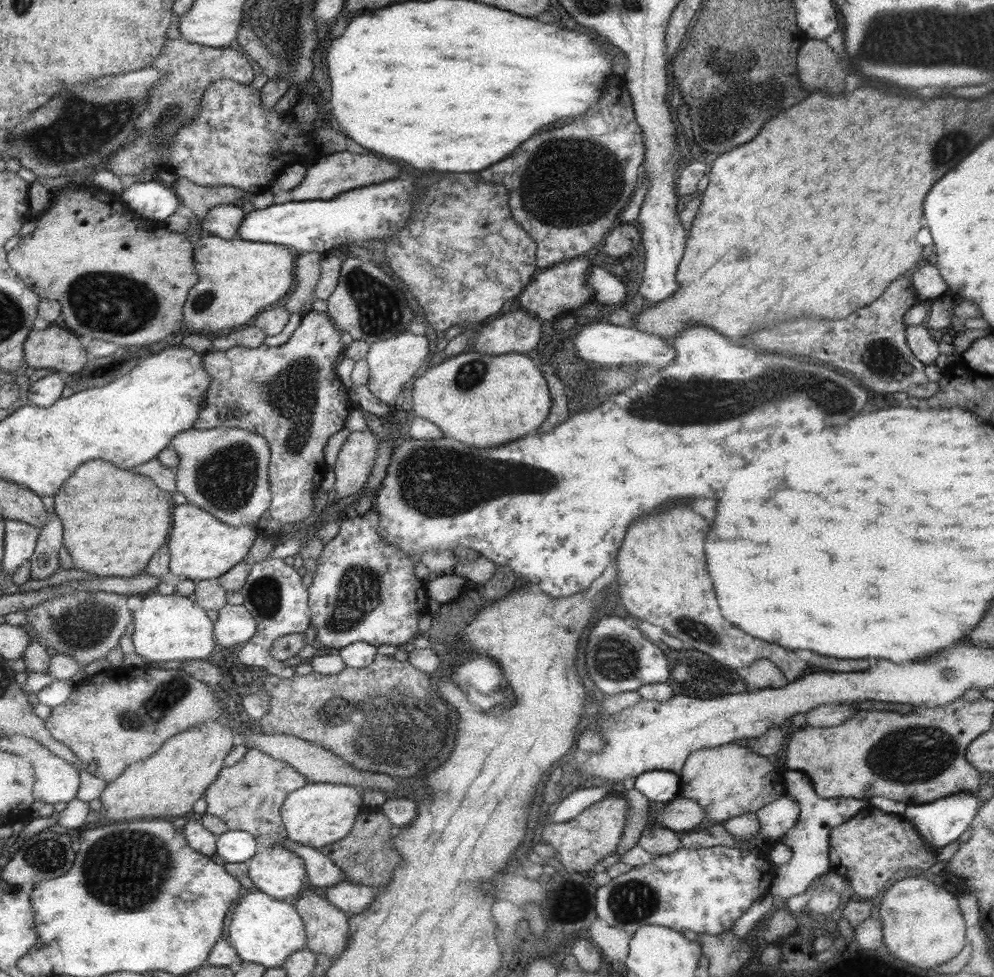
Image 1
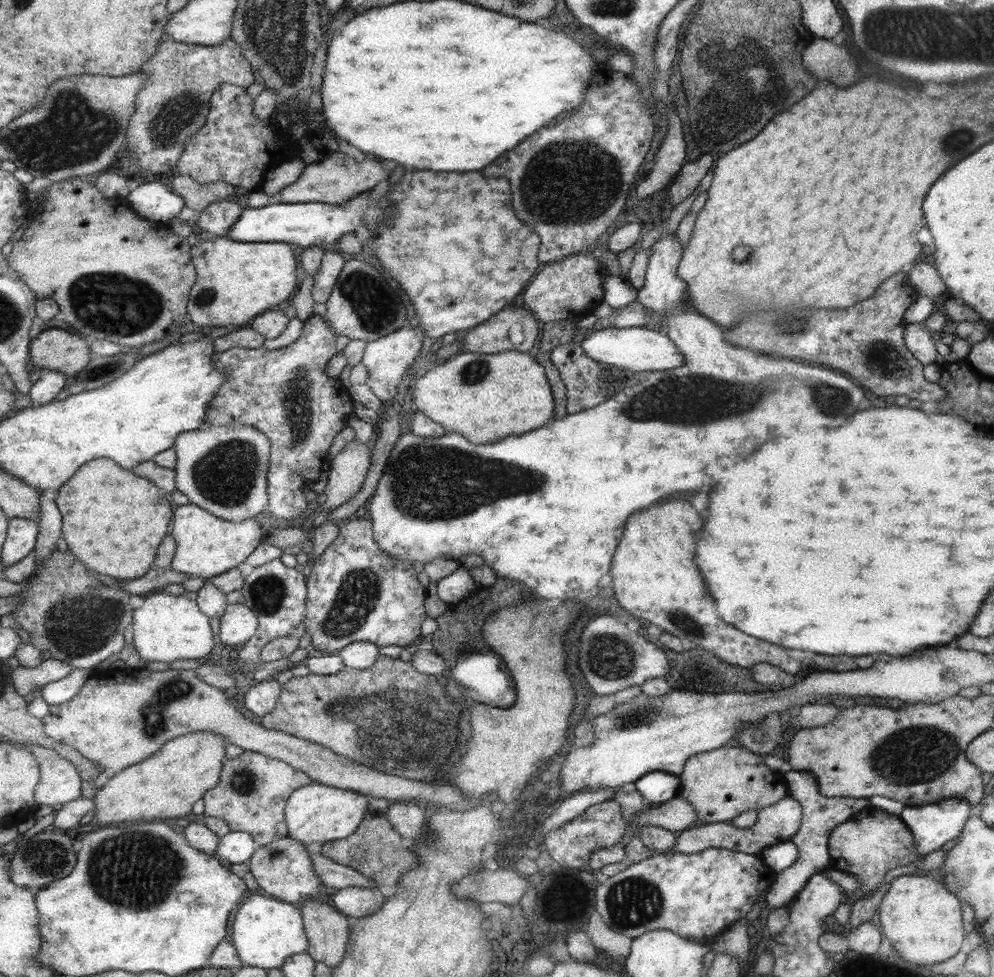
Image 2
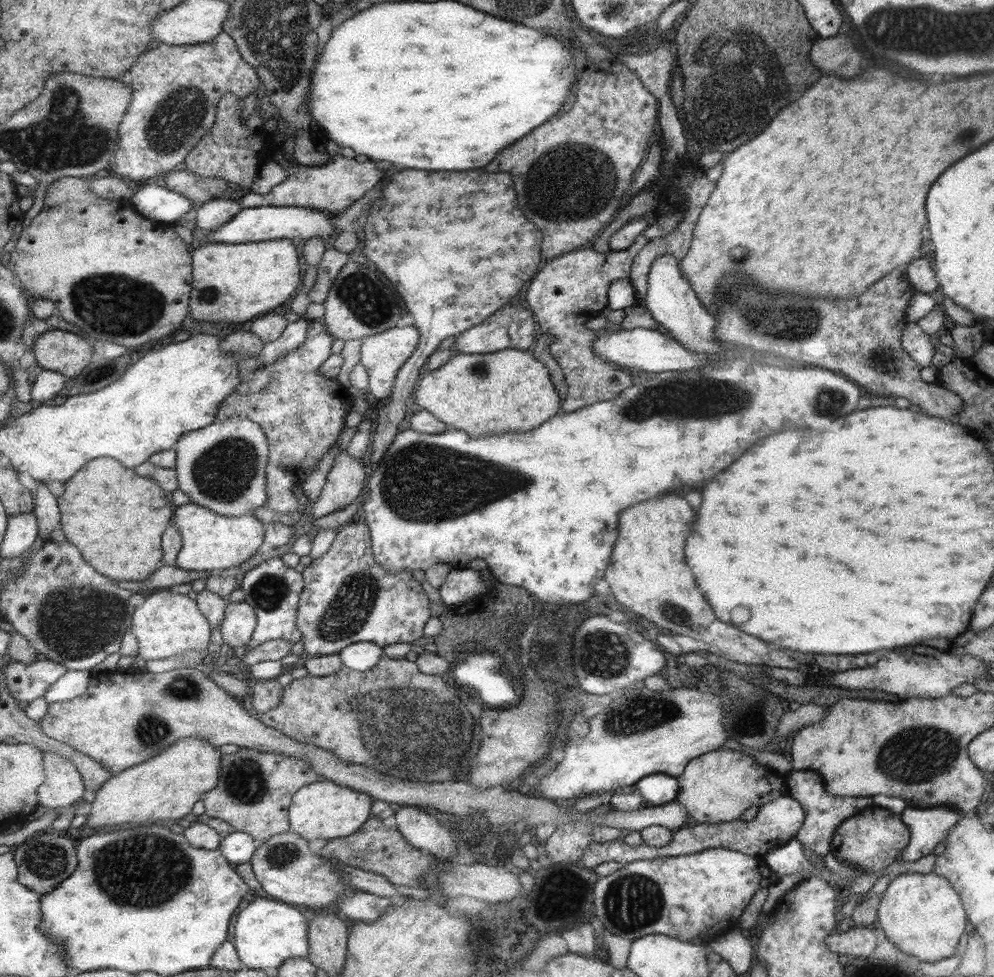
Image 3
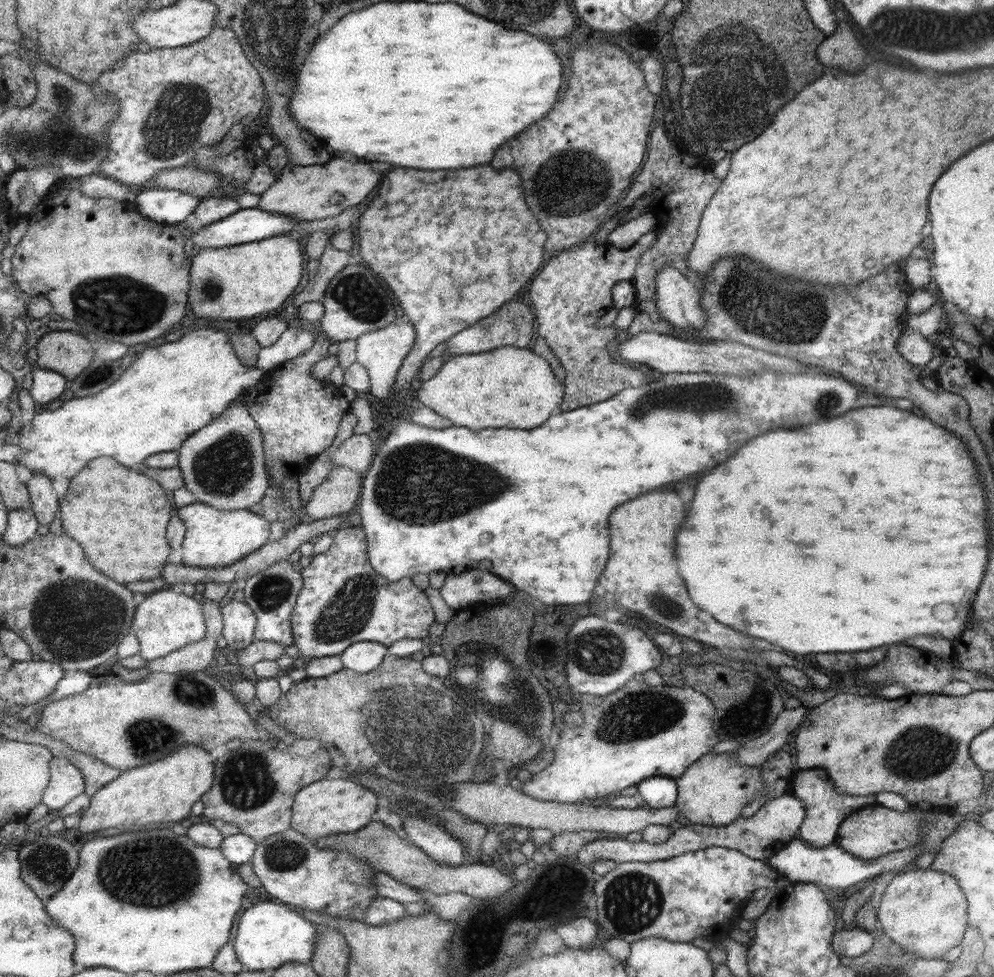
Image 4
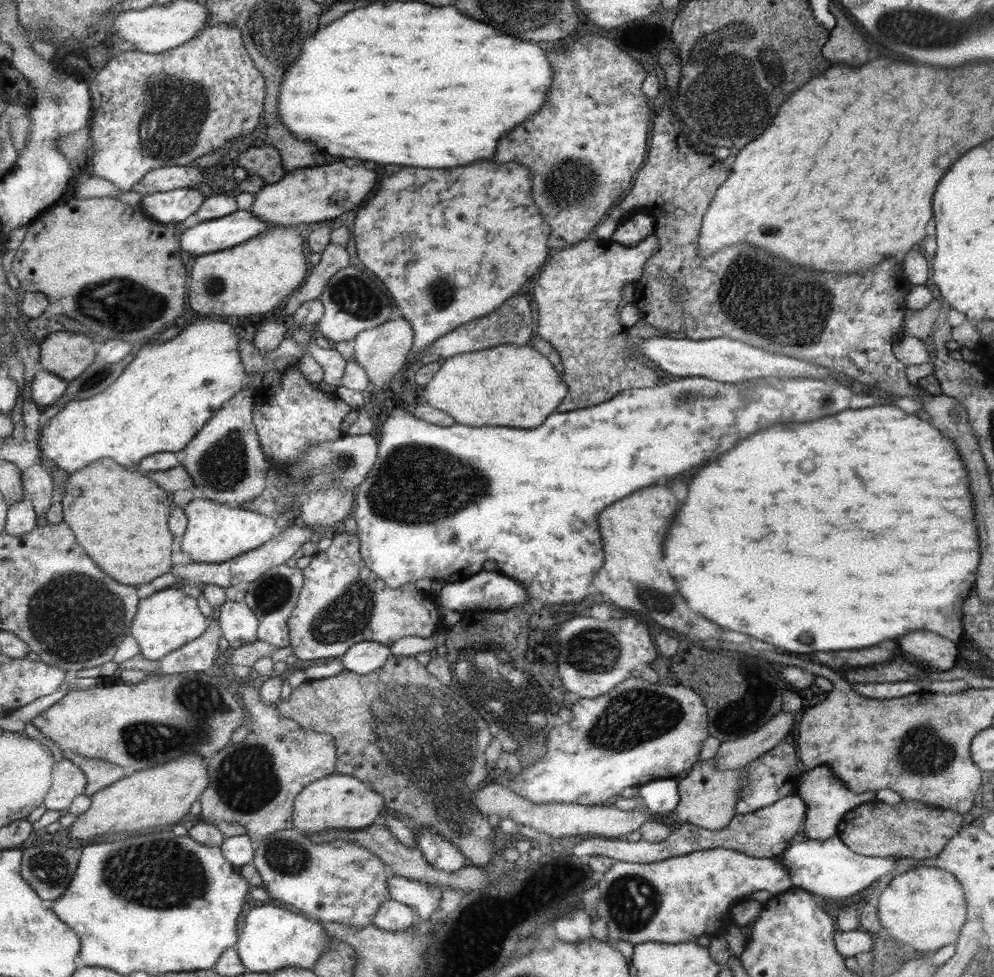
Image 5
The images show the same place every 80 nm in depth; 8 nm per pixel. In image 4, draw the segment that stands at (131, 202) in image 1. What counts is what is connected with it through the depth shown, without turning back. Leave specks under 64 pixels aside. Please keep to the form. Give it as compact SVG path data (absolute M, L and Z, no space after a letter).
M151 187L137 194L133 201L141 216L176 226L196 210L201 198L179 192L177 189Z

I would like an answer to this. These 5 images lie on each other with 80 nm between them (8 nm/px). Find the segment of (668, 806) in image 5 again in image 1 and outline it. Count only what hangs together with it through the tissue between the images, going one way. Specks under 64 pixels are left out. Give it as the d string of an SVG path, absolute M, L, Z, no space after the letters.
M647 771L635 777L634 789L648 801L669 802L679 796L680 780L676 773L669 771Z

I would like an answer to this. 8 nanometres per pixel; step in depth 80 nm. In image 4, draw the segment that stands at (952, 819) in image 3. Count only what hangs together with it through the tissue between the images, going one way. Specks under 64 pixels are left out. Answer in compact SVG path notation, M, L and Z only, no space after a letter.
M791 839L787 846L777 851L775 855L767 860L767 863L776 869L781 875L792 883L815 883L823 888L831 890L845 890L848 886L863 880L870 880L882 871L892 870L902 872L899 868L909 868L913 859L917 858L922 852L917 847L909 847L881 856L875 860L861 860L853 857L853 854L845 852L836 845L836 842L824 846L823 848L813 848L802 840Z

